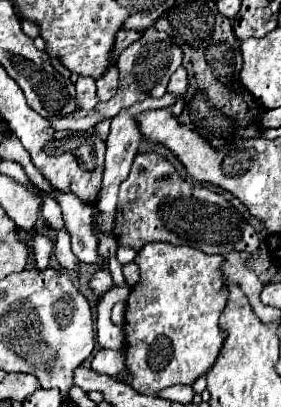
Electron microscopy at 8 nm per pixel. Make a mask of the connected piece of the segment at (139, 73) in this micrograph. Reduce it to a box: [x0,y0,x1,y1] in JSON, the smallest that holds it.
[49,28,181,132]

